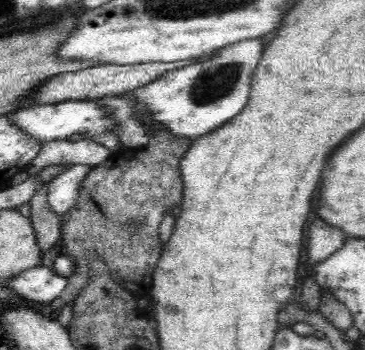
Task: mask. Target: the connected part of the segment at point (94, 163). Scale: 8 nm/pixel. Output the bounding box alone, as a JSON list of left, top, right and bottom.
[29,140,111,176]

